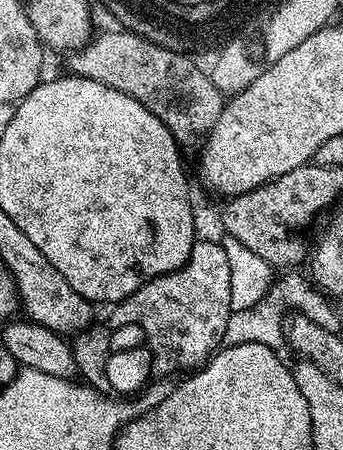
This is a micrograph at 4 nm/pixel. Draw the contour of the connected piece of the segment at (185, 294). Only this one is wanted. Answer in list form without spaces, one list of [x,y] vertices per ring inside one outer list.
[[[197,239],[190,250],[190,258],[176,271],[154,278],[146,282],[134,294],[111,309],[112,324],[116,328],[128,328],[137,324],[144,331],[146,344],[157,357],[168,356],[168,360],[176,368],[199,370],[216,355],[226,333],[227,320],[232,314],[230,300],[230,265],[226,258],[226,250],[216,240]]]

